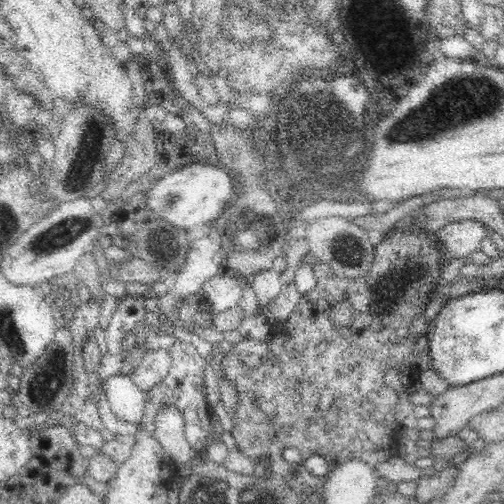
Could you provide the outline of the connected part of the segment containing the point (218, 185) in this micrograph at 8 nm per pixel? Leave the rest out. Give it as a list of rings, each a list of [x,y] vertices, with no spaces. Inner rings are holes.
[[[190,164],[175,170],[165,170],[163,175],[155,180],[147,190],[147,205],[152,212],[182,230],[192,232],[196,226],[212,224],[218,214],[224,210],[230,196],[238,194],[238,186],[232,183],[232,175],[214,165]],[[231,176],[231,177],[230,177]]]

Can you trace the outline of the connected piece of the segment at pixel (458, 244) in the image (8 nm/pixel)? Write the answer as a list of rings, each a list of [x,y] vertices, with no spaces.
[[[459,220],[437,230],[434,235],[440,247],[440,261],[449,264],[453,258],[462,256],[469,260],[472,252],[478,250],[480,242],[489,237],[488,228],[478,220]]]

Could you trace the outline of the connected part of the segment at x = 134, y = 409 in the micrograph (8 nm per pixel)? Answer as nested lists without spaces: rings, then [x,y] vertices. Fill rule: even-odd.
[[[116,375],[105,383],[105,394],[114,414],[124,422],[140,422],[145,413],[145,392],[137,388],[130,377]]]

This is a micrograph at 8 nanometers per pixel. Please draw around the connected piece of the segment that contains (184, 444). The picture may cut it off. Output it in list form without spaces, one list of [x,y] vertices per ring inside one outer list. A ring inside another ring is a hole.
[[[162,404],[154,416],[153,435],[176,465],[188,464],[198,456],[184,434],[182,411],[175,406]]]

